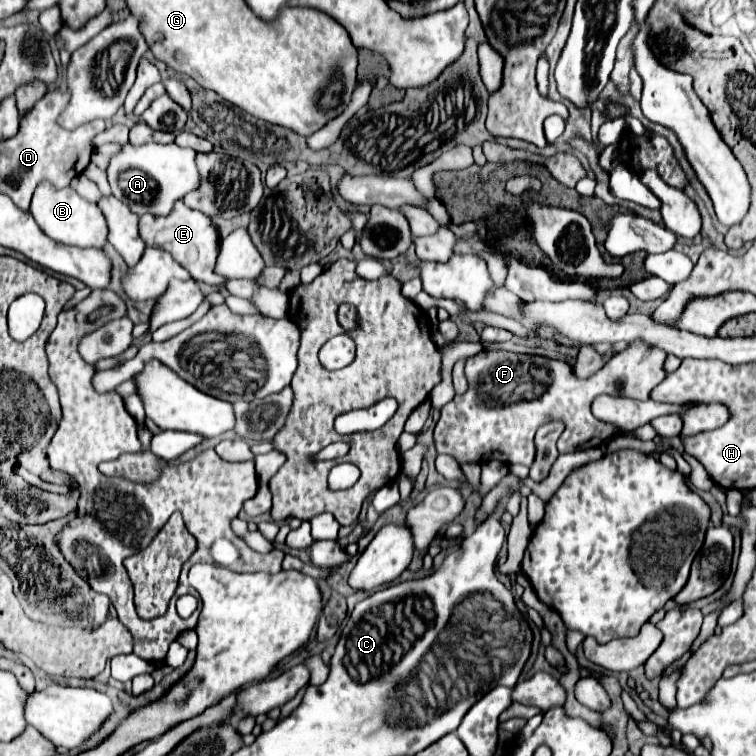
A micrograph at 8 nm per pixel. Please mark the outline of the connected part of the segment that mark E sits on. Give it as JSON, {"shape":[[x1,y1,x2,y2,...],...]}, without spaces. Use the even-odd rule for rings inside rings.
{"shape":[[176,201,170,215,156,217,156,215,142,215,138,219,138,231,146,247,158,247,168,251,196,281,204,281,208,285,224,285,224,277,216,277,212,273,212,265,216,261,220,237,218,229,212,223,212,219,200,211,188,209,182,201]]}

